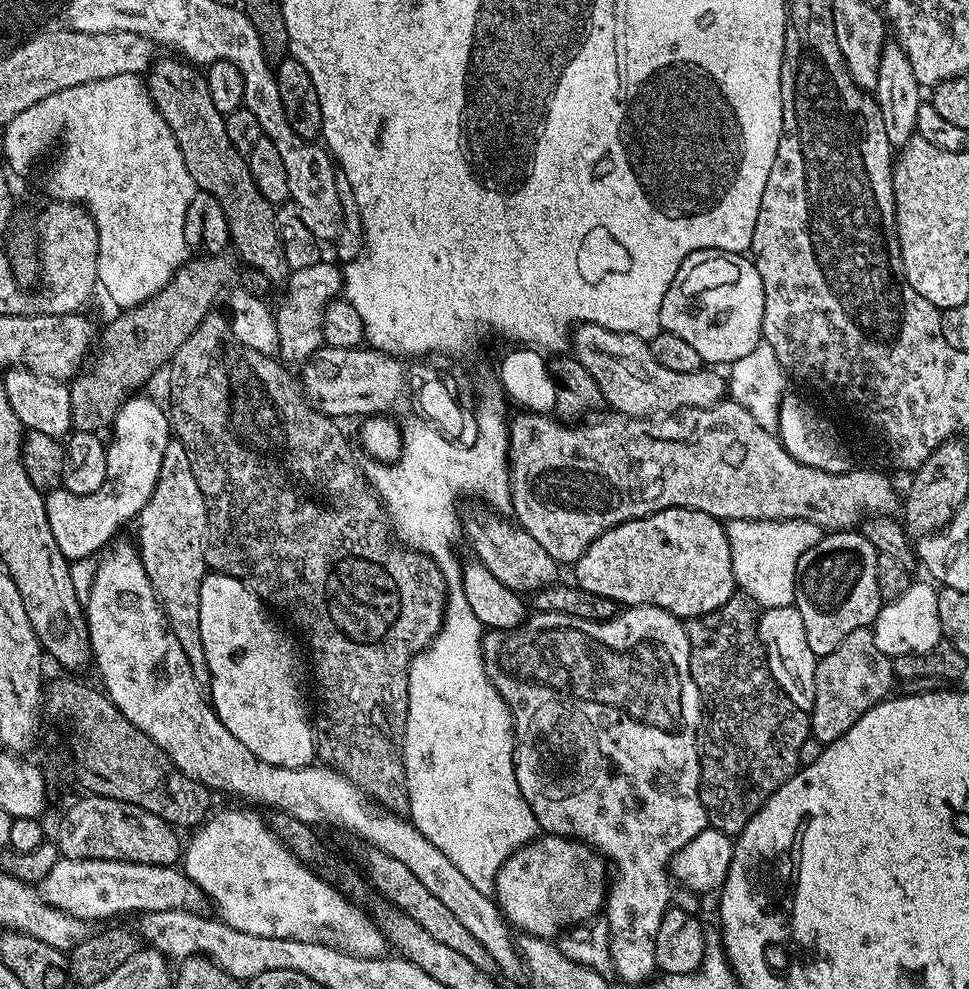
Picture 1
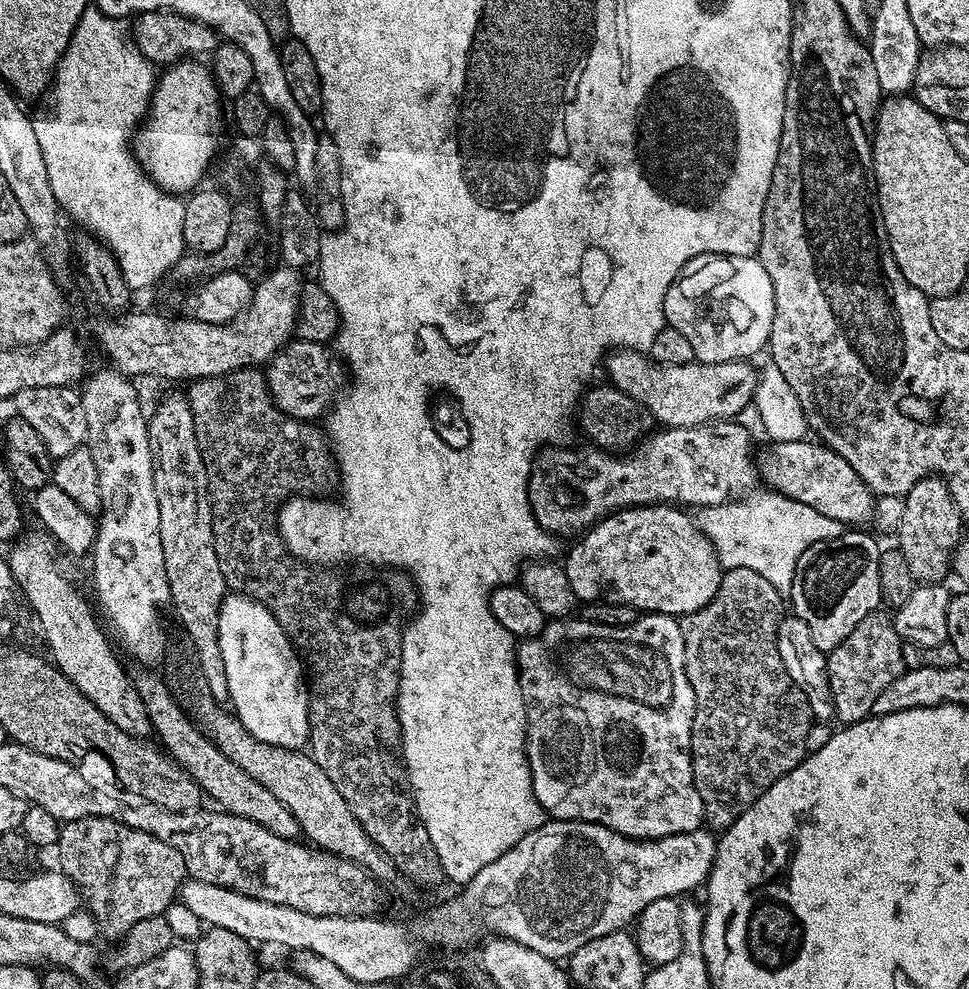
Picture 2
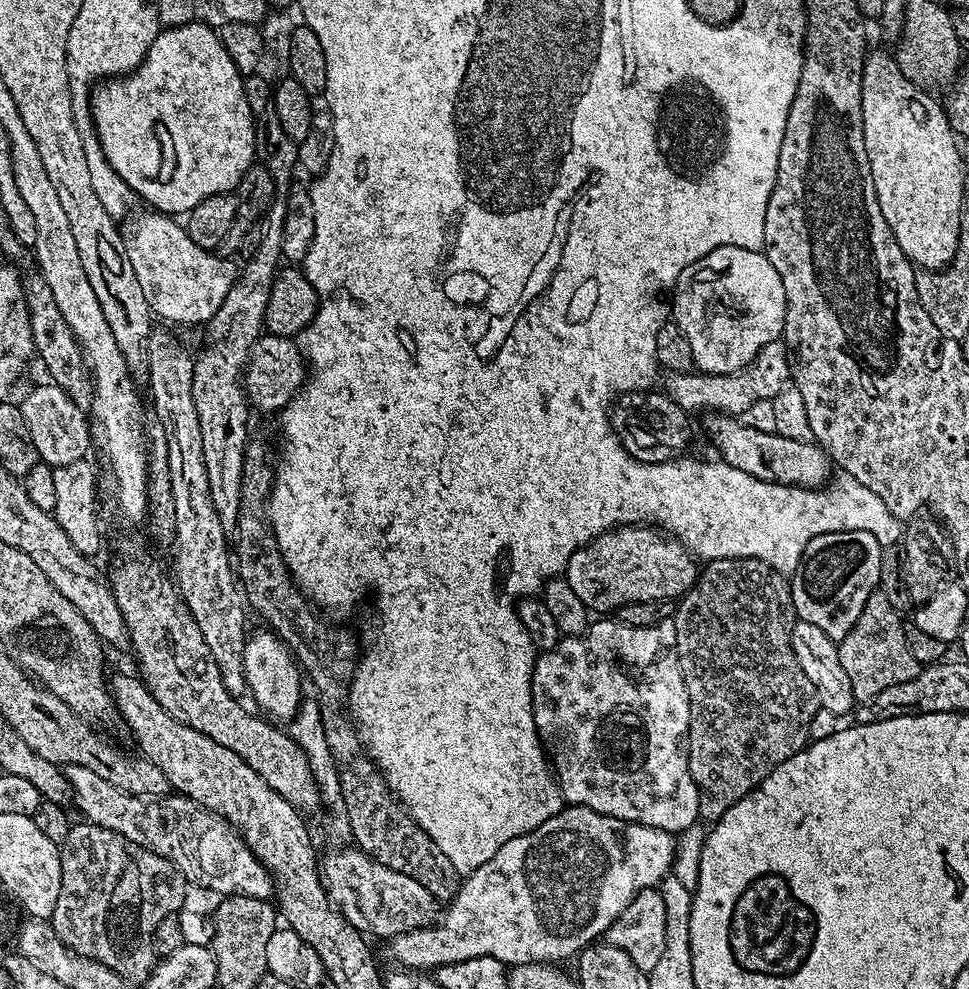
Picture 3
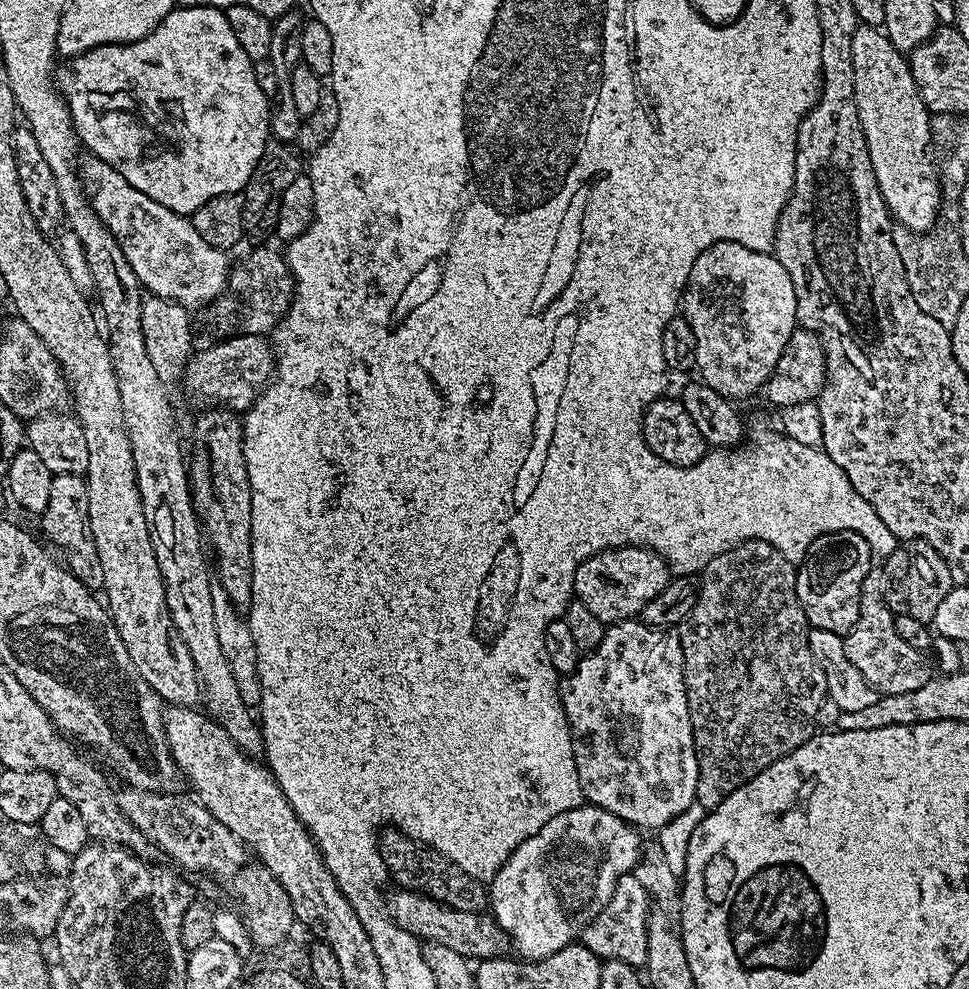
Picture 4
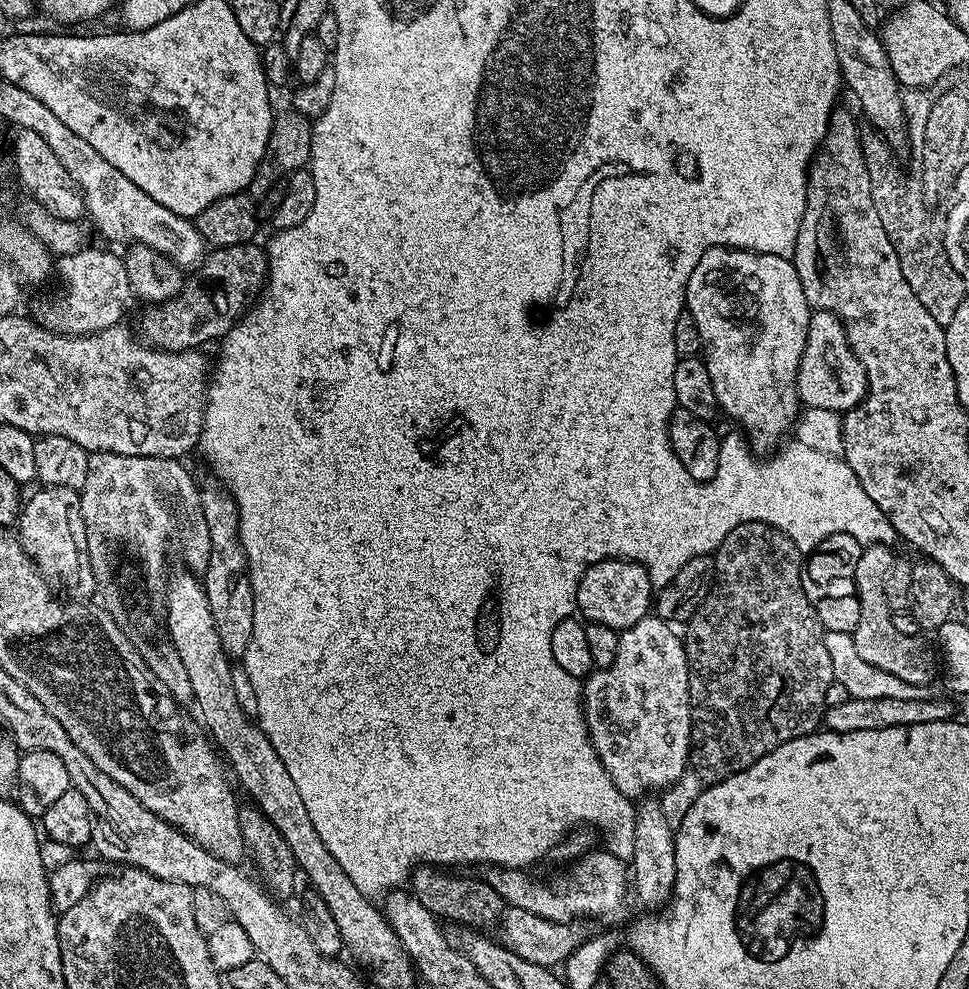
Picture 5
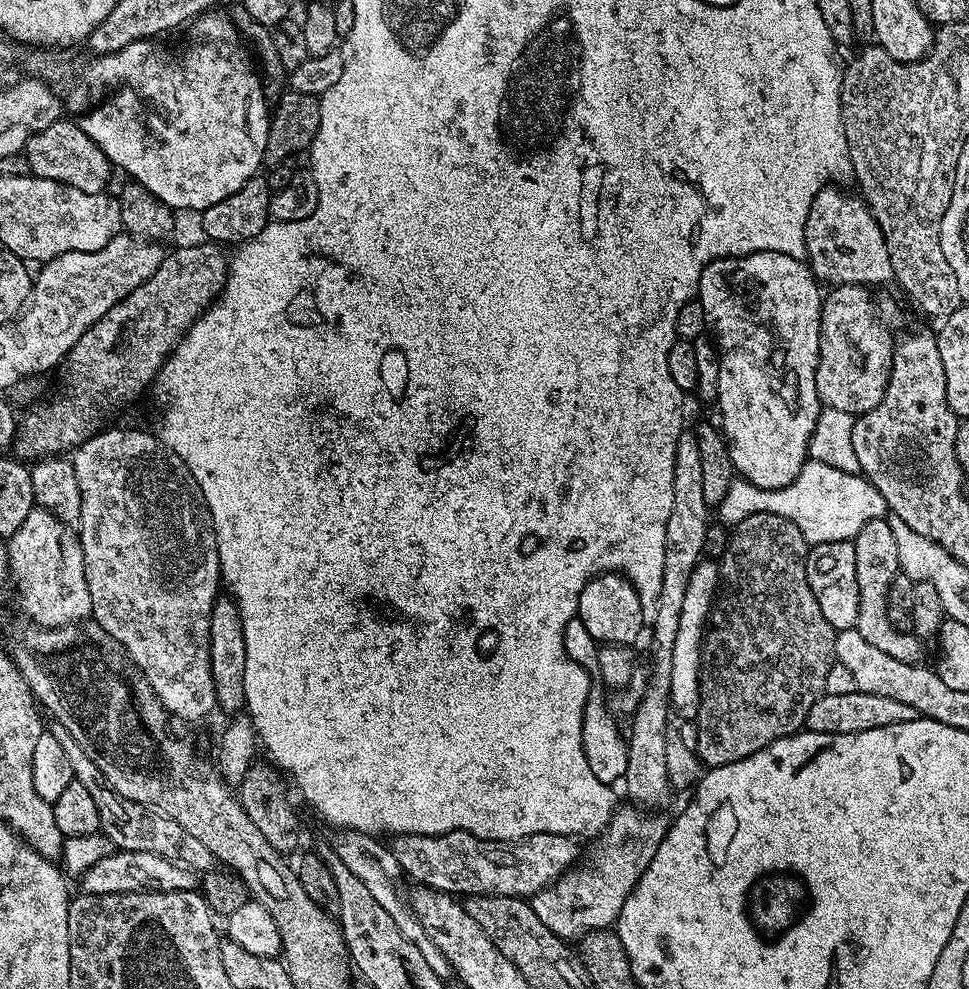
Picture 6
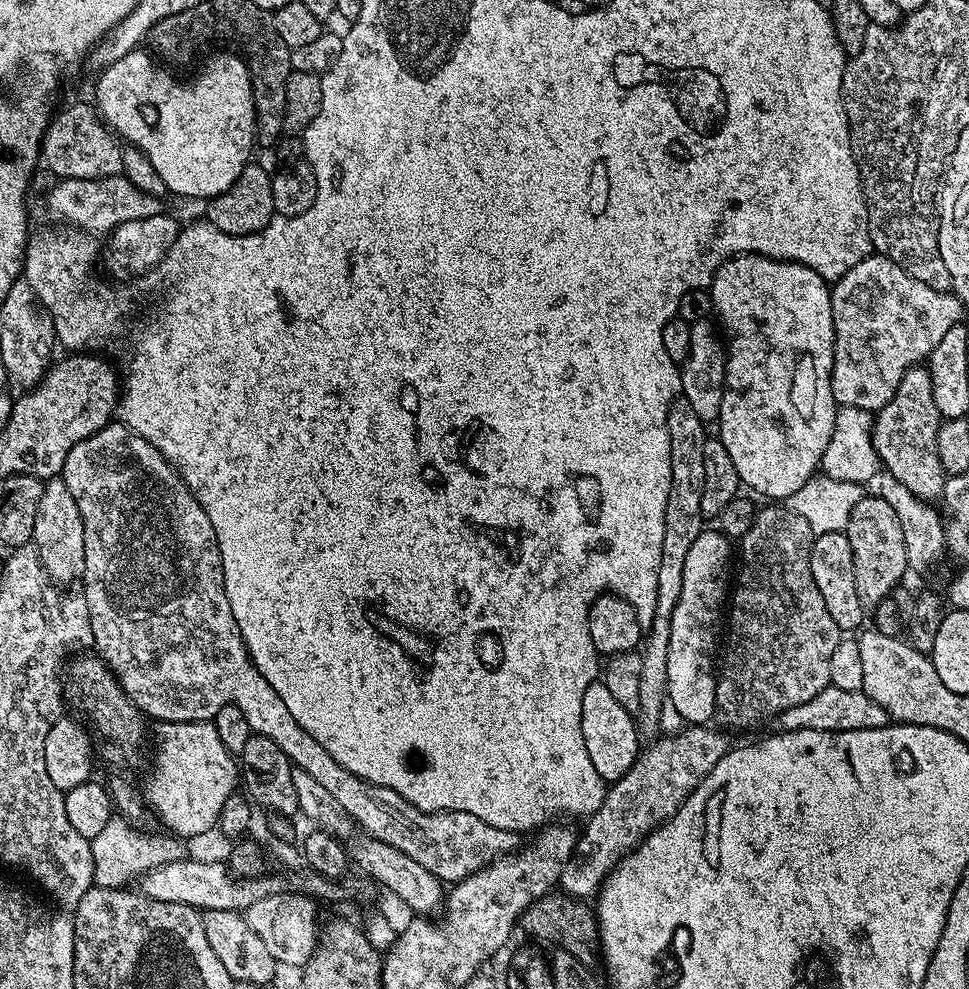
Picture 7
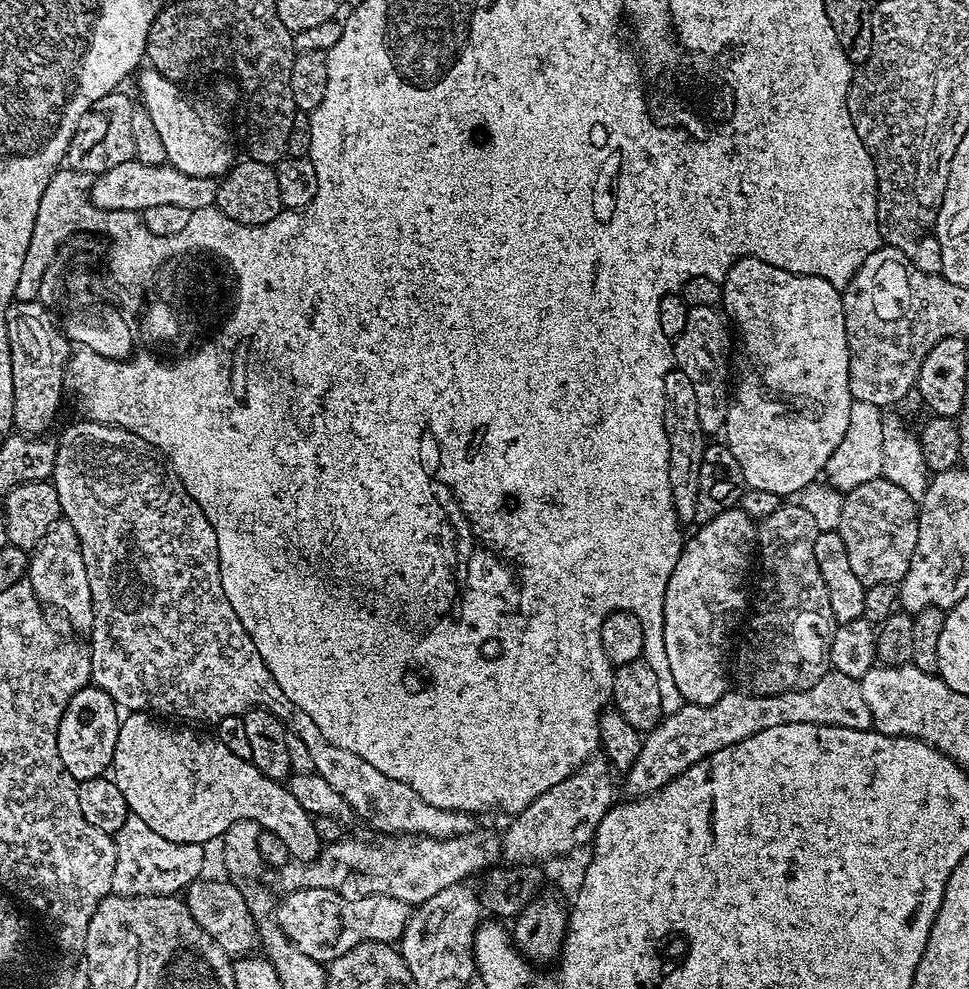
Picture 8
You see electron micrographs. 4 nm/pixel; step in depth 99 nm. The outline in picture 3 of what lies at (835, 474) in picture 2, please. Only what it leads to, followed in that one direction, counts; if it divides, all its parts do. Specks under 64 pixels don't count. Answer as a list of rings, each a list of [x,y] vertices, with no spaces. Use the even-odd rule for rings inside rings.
[[[708,412],[703,417],[704,432],[708,440],[720,451],[727,467],[742,470],[754,478],[762,478],[771,484],[788,484],[792,488],[823,489],[830,480],[830,461],[823,448],[812,440],[782,438],[775,430],[763,432],[743,419],[727,416],[724,412]]]

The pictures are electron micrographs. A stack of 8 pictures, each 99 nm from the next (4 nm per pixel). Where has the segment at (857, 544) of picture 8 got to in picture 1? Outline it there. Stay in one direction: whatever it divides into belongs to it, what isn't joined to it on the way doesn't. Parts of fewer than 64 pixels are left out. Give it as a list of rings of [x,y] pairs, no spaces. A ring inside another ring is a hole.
[[[871,627],[846,634],[830,654],[819,657],[814,674],[814,698],[810,705],[810,732],[823,743],[833,744],[862,714],[880,703],[893,691],[892,657],[882,654],[874,643]]]

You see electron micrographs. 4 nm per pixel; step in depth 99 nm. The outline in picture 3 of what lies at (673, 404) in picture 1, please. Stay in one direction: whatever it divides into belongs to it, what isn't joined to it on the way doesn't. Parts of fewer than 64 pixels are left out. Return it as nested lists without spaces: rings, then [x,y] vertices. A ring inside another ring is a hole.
[[[775,340],[766,345],[741,372],[710,376],[706,372],[693,370],[673,375],[669,380],[672,381],[666,387],[666,394],[684,412],[724,412],[727,416],[740,418],[747,408],[754,407],[759,400],[771,401],[786,387],[790,380],[790,356],[785,345]]]

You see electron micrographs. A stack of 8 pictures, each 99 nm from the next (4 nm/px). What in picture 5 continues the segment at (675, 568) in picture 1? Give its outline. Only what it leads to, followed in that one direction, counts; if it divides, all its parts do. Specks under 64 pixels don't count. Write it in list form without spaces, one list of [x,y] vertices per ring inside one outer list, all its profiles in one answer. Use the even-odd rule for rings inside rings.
[[[601,558],[598,563],[591,564],[590,567],[584,569],[576,591],[576,607],[579,615],[585,621],[610,626],[617,630],[634,626],[634,622],[638,622],[643,616],[649,615],[653,601],[654,586],[648,577],[648,569],[643,568],[640,564],[635,564],[630,558]]]

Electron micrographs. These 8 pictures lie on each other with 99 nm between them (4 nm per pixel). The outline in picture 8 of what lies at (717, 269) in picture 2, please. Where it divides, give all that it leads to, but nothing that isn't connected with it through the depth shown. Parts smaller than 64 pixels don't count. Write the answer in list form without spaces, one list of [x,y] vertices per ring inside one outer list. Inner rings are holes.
[[[741,256],[723,278],[722,311],[730,321],[735,336],[734,399],[728,406],[722,433],[723,443],[727,444],[730,454],[734,454],[738,466],[742,466],[742,478],[747,487],[770,490],[770,494],[778,494],[782,498],[795,497],[823,473],[826,462],[830,462],[830,454],[838,450],[838,442],[842,442],[842,437],[846,435],[846,426],[850,426],[850,406],[853,401],[850,394],[850,350],[846,346],[846,314],[841,289],[830,286],[826,278],[794,274],[778,266],[770,266],[753,256]]]

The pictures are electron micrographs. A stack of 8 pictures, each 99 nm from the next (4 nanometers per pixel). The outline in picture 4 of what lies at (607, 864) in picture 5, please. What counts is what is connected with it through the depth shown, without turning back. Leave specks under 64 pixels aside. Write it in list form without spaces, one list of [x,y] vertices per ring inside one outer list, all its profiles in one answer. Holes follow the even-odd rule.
[[[633,872],[620,875],[610,902],[600,909],[598,915],[583,929],[580,942],[587,946],[601,960],[626,962],[635,968],[642,968],[648,961],[648,914],[650,897],[636,879]]]

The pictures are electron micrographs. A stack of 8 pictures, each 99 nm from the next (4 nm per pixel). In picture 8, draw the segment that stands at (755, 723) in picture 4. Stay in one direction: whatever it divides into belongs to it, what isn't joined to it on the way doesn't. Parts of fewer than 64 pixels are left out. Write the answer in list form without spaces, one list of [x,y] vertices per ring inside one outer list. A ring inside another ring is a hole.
[[[799,502],[781,503],[778,510],[774,510],[774,514],[770,514],[770,518],[759,521],[756,529],[756,546],[758,549],[758,572],[760,568],[760,581],[754,584],[754,599],[750,604],[750,611],[746,616],[746,628],[748,624],[748,644],[744,644],[740,649],[737,647],[734,652],[734,660],[736,656],[736,676],[734,672],[734,680],[736,680],[741,689],[745,692],[751,692],[753,696],[771,696],[774,692],[783,692],[785,690],[795,690],[798,688],[809,688],[814,686],[814,682],[818,682],[818,678],[822,678],[830,671],[830,648],[834,638],[837,623],[832,617],[830,610],[830,598],[826,594],[826,582],[822,582],[822,570],[818,570],[818,561],[814,559],[814,542],[818,542],[819,526],[814,522],[814,514],[810,514],[810,510],[806,510]]]

